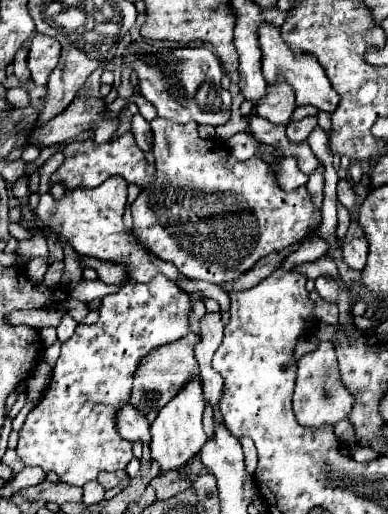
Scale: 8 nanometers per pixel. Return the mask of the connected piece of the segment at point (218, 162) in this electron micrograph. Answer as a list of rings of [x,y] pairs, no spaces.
[[[156,117],[150,127],[154,133],[152,153],[156,157],[156,179],[150,187],[144,187],[130,205],[134,235],[146,251],[174,263],[186,277],[222,285],[248,271],[264,255],[302,241],[316,225],[320,225],[322,213],[314,207],[306,187],[298,187],[290,193],[284,191],[278,185],[276,175],[260,157],[238,161],[230,155],[226,145],[214,139],[202,139],[196,123],[178,125]]]

